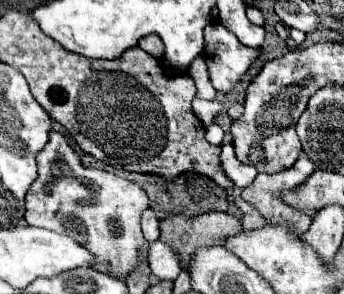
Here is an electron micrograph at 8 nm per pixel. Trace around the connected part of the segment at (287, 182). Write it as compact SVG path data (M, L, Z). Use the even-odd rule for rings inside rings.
M300 157L300 159L294 163L294 167L286 169L286 171L280 171L280 173L274 173L274 175L264 175L264 173L260 173L260 175L242 191L242 199L248 201L248 203L252 203L252 205L262 213L262 217L266 217L268 221L290 221L298 233L308 231L312 217L306 215L306 213L302 213L302 211L298 211L296 207L290 207L288 203L284 203L282 195L284 195L284 191L298 189L298 187L310 177L310 173L314 173L314 171L316 171L316 165L314 165L308 157Z

